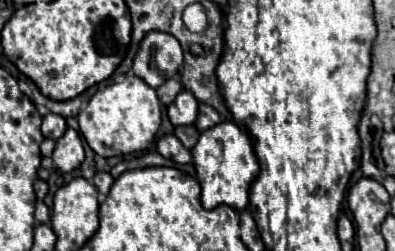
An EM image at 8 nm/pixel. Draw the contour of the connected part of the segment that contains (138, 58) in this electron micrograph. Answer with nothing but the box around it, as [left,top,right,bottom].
[132,32,182,88]

